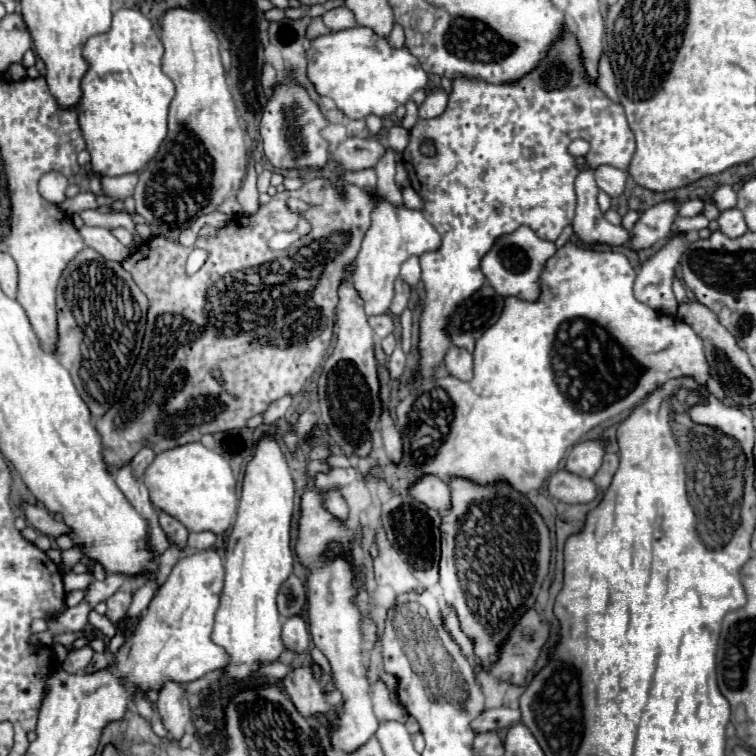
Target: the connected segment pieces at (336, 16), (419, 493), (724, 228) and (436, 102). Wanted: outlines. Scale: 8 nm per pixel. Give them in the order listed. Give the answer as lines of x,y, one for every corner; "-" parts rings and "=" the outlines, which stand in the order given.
344,6
326,12
322,16
322,20
330,30
344,30
344,28
354,28
356,26
356,20
354,20
352,12
348,12
348,8
344,8
=
424,476
424,480
420,480
420,484
416,484
410,494
440,514
446,514
452,508
450,486
442,480
436,480
436,476
=
738,208
724,210
718,216
718,226
720,226
720,232
724,232
728,238
738,238
738,236
742,236
742,234
748,232
744,214
=
432,88
426,100
420,104
420,118
436,118
444,112
448,104
448,94
442,88

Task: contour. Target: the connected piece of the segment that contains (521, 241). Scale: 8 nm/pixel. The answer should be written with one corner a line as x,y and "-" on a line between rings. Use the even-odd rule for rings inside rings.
518,228
516,232
508,236
500,236
496,244
492,246
492,252
488,252
480,264
484,276
500,292
500,296
516,296
526,302
536,302
540,298
540,274
544,270
544,264
548,258
556,254
554,242
540,240
530,228

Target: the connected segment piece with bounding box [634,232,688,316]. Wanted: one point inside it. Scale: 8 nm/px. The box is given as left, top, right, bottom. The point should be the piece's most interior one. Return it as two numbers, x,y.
653,287

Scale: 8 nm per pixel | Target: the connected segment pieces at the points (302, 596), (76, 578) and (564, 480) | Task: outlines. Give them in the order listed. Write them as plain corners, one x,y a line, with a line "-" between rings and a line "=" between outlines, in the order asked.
290,576
282,586
280,586
280,596
278,596
278,608
280,608
280,618
286,620
294,614
302,614
306,604
306,588
304,582
298,576
=
66,574
64,576
64,588
66,592
72,592
72,590
86,590
86,586
94,580
92,574
=
558,470
554,476
550,476
548,492
560,502
566,504
584,504
592,502
598,494
596,484
590,478
576,476
568,470

